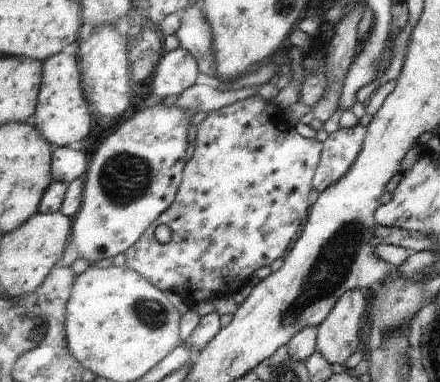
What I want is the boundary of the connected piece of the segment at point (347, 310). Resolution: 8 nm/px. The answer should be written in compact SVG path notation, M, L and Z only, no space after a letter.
M361 290L347 292L337 303L335 309L328 315L327 320L319 326L317 340L318 352L321 352L331 365L336 363L345 366L352 355L364 350L360 343L360 319L369 301L362 295Z

